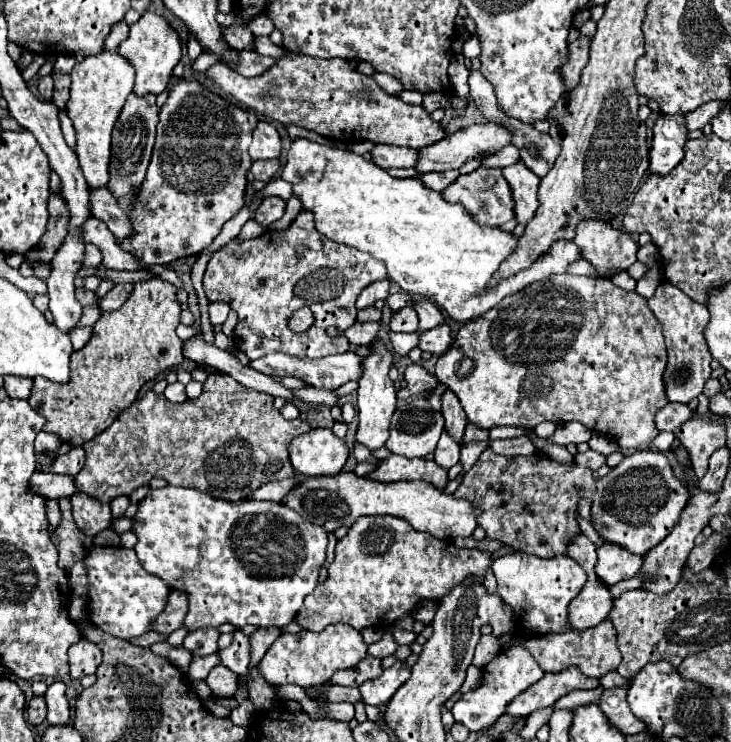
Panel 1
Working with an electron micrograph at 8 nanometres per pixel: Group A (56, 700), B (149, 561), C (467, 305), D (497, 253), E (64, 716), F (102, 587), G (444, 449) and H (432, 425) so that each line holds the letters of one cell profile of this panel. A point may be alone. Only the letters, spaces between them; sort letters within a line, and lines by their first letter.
A E
B
C D
F
G
H

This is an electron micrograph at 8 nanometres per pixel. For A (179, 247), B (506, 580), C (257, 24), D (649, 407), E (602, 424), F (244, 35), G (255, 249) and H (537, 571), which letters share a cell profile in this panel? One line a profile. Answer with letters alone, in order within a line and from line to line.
A
B H
C
D E
F
G

